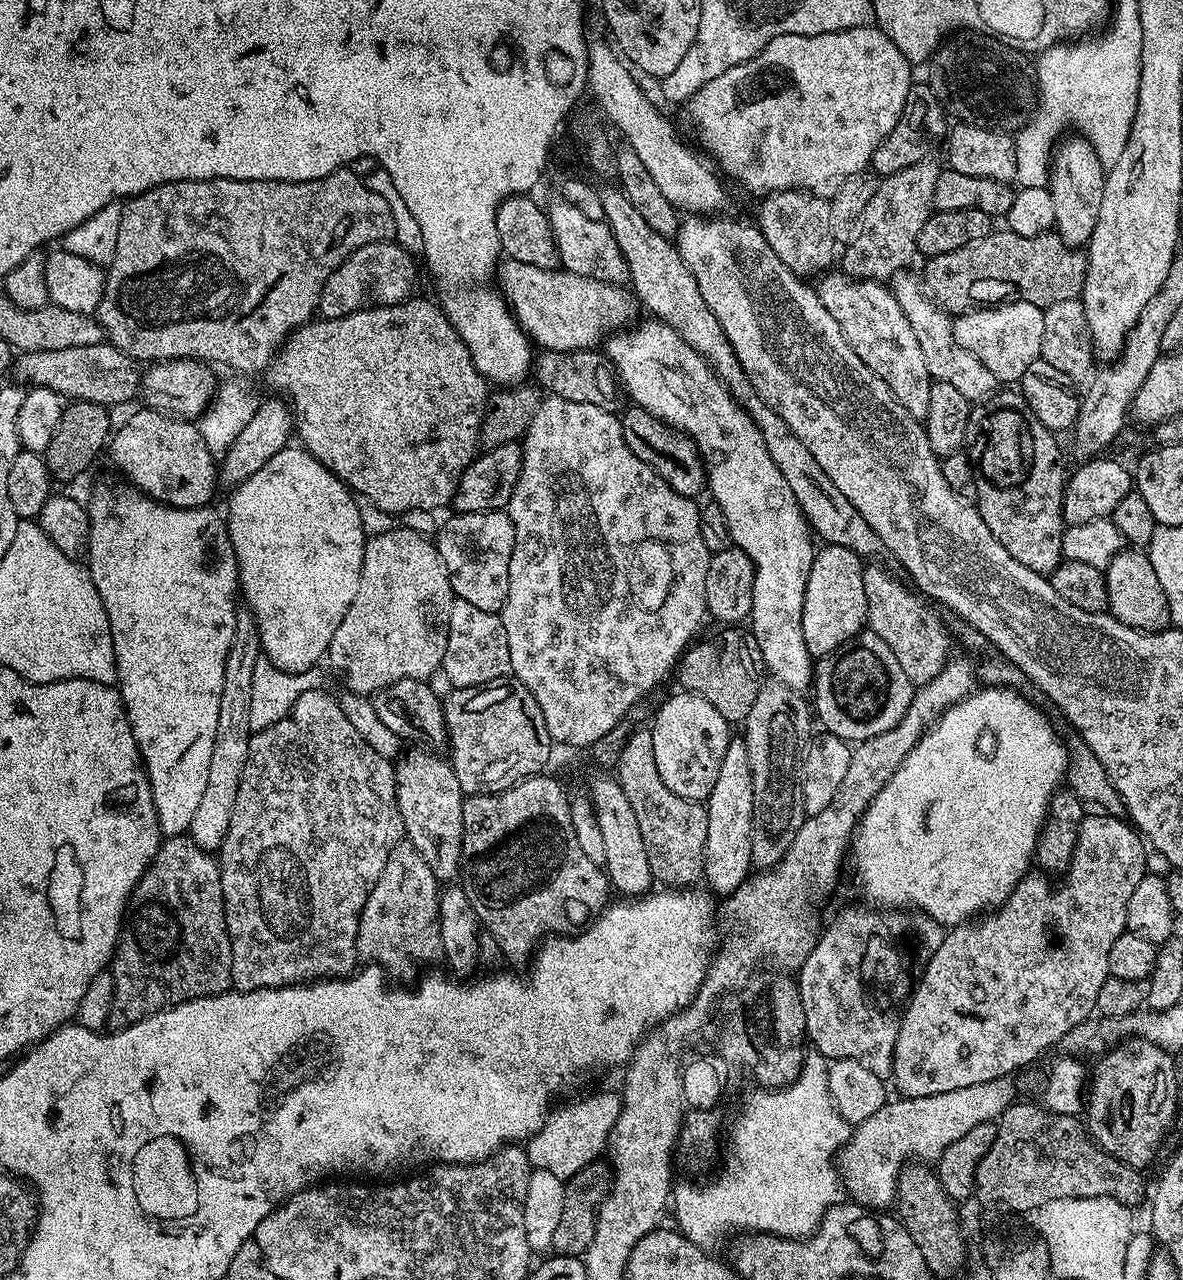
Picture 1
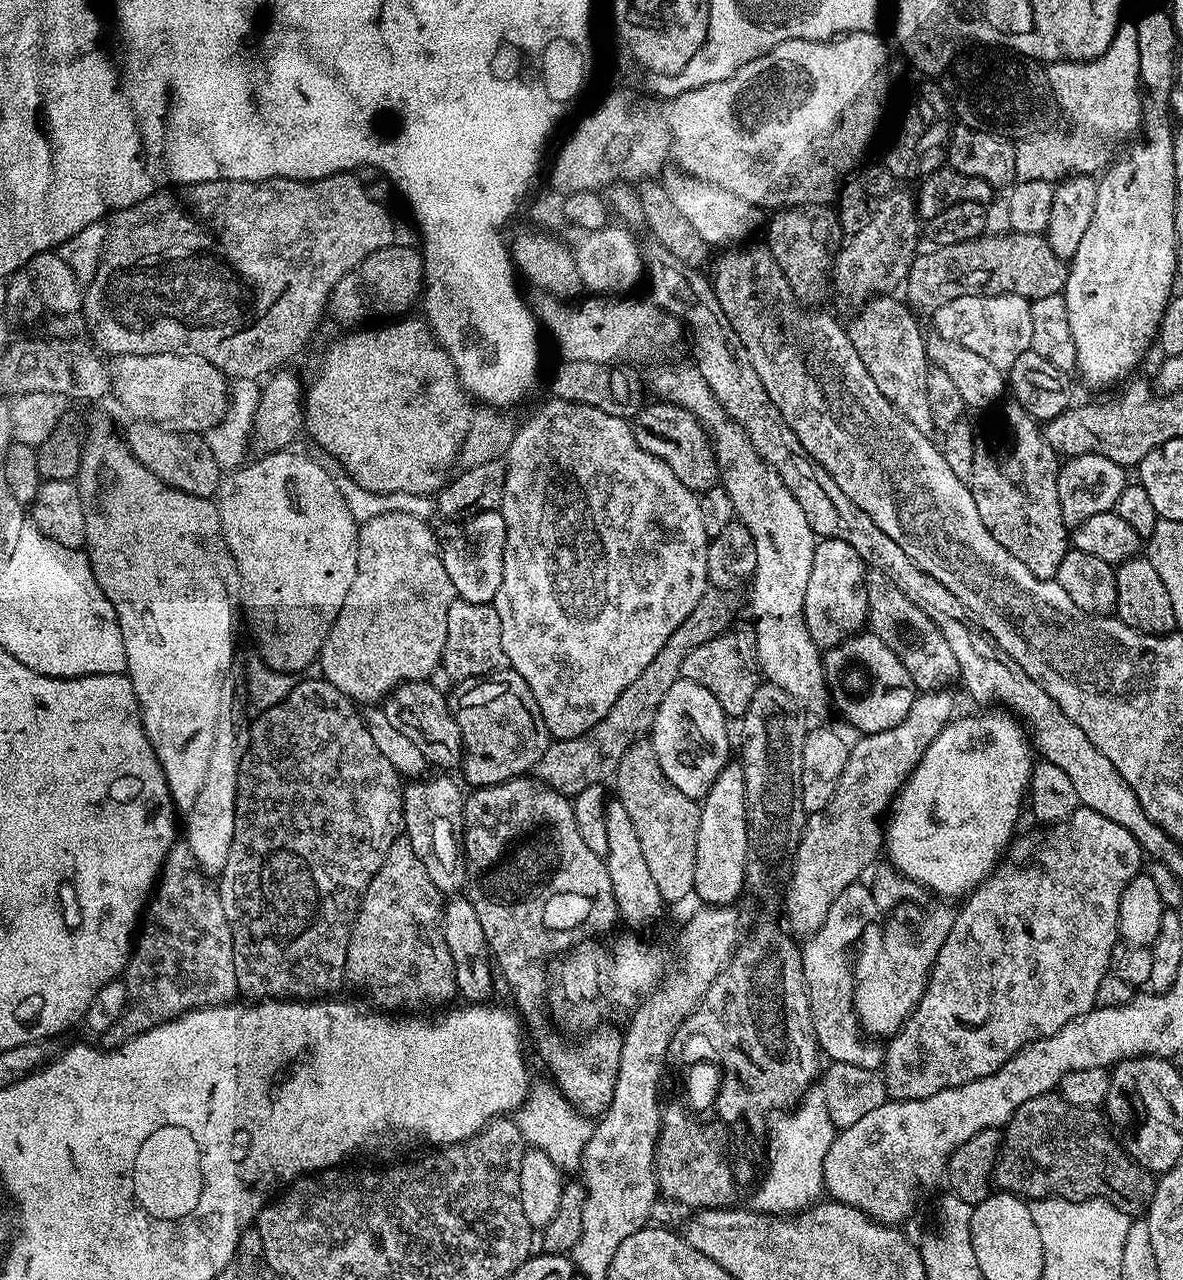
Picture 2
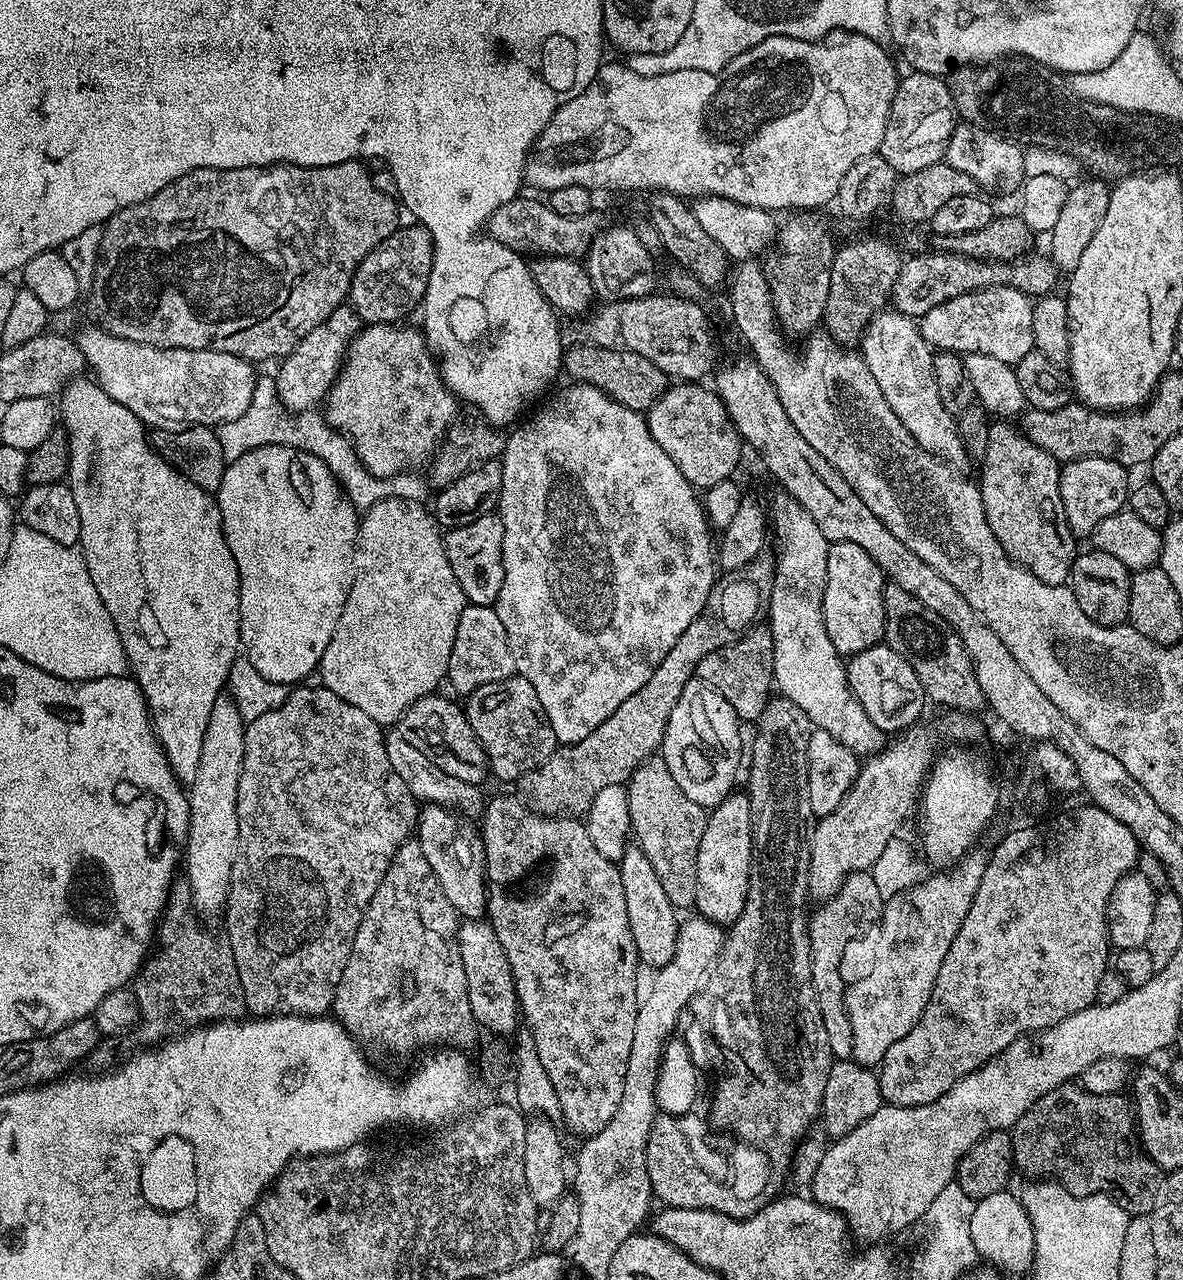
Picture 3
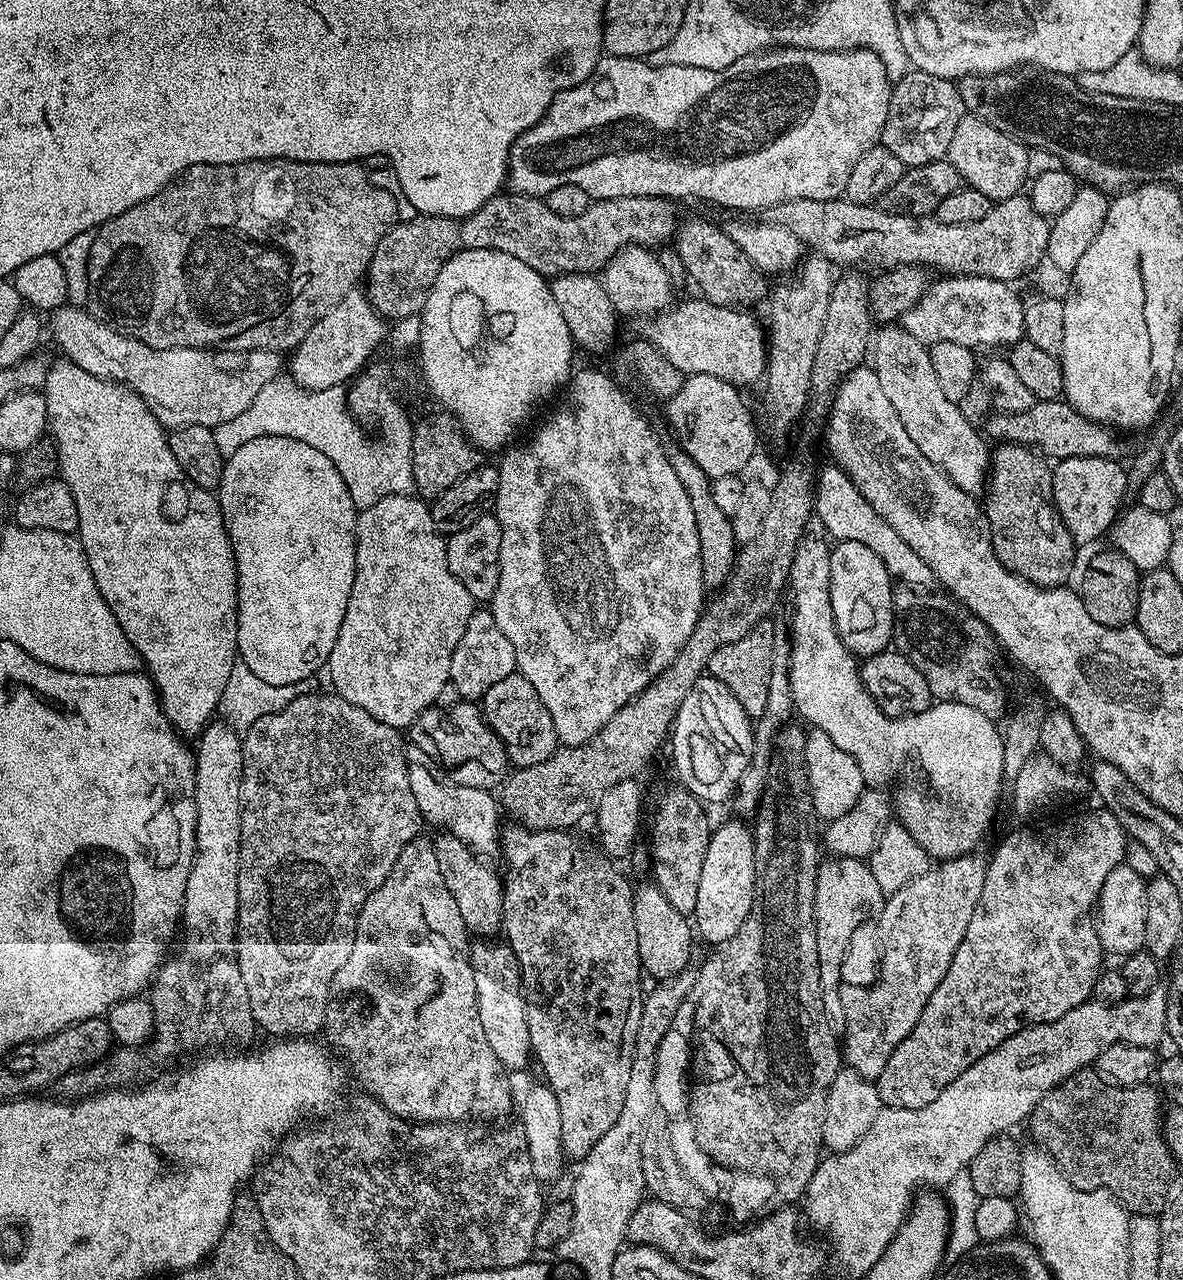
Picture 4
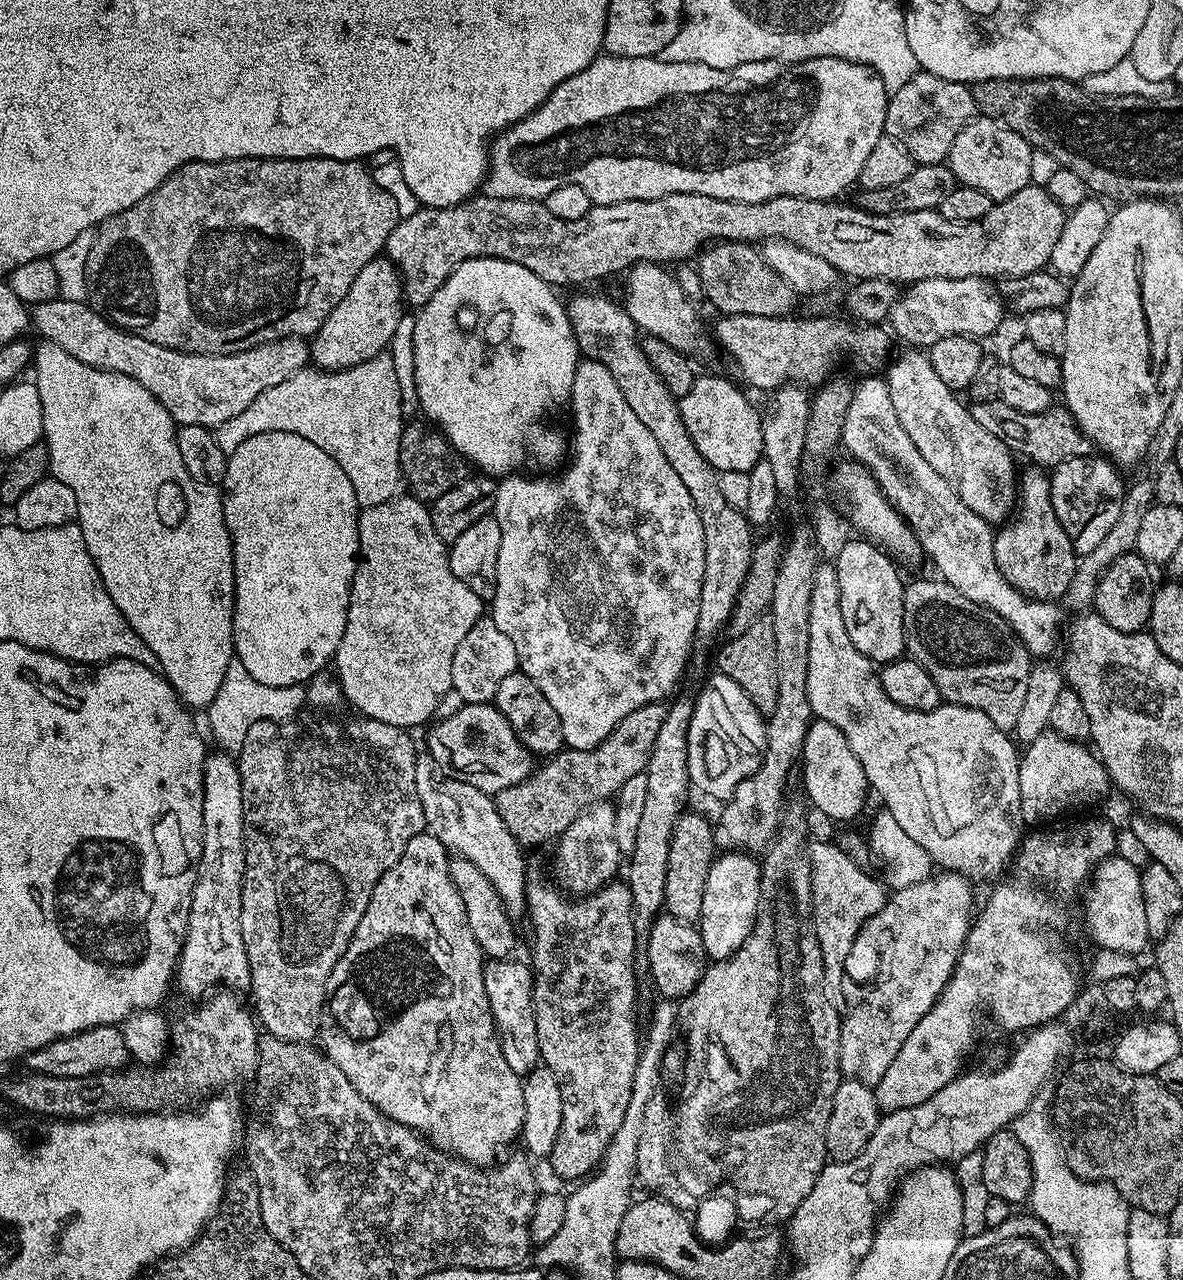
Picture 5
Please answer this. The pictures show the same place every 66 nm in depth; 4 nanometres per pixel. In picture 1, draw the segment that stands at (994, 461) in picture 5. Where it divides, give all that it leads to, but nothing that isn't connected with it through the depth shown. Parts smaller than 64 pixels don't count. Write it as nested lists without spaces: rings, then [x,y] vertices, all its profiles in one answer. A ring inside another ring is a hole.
[[[840,270],[829,271],[819,280],[820,284],[815,285],[818,298],[822,306],[830,310],[830,318],[838,322],[854,354],[858,354],[858,358],[862,358],[862,362],[866,362],[866,366],[886,382],[896,401],[915,420],[923,421],[930,407],[930,390],[934,381],[926,370],[926,358],[922,358],[914,329],[910,322],[906,322],[906,314],[902,314],[902,306],[898,306],[891,287],[879,280],[849,279]]]

